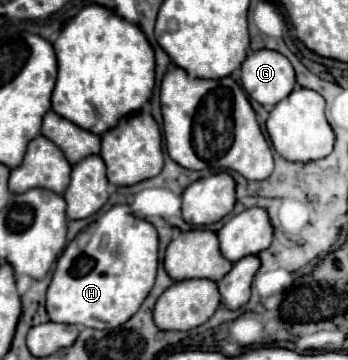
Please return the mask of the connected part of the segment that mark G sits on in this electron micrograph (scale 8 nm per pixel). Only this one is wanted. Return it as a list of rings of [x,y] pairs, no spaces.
[[[250,51],[242,63],[242,87],[264,107],[274,107],[278,101],[286,99],[294,85],[294,69],[278,51]]]

